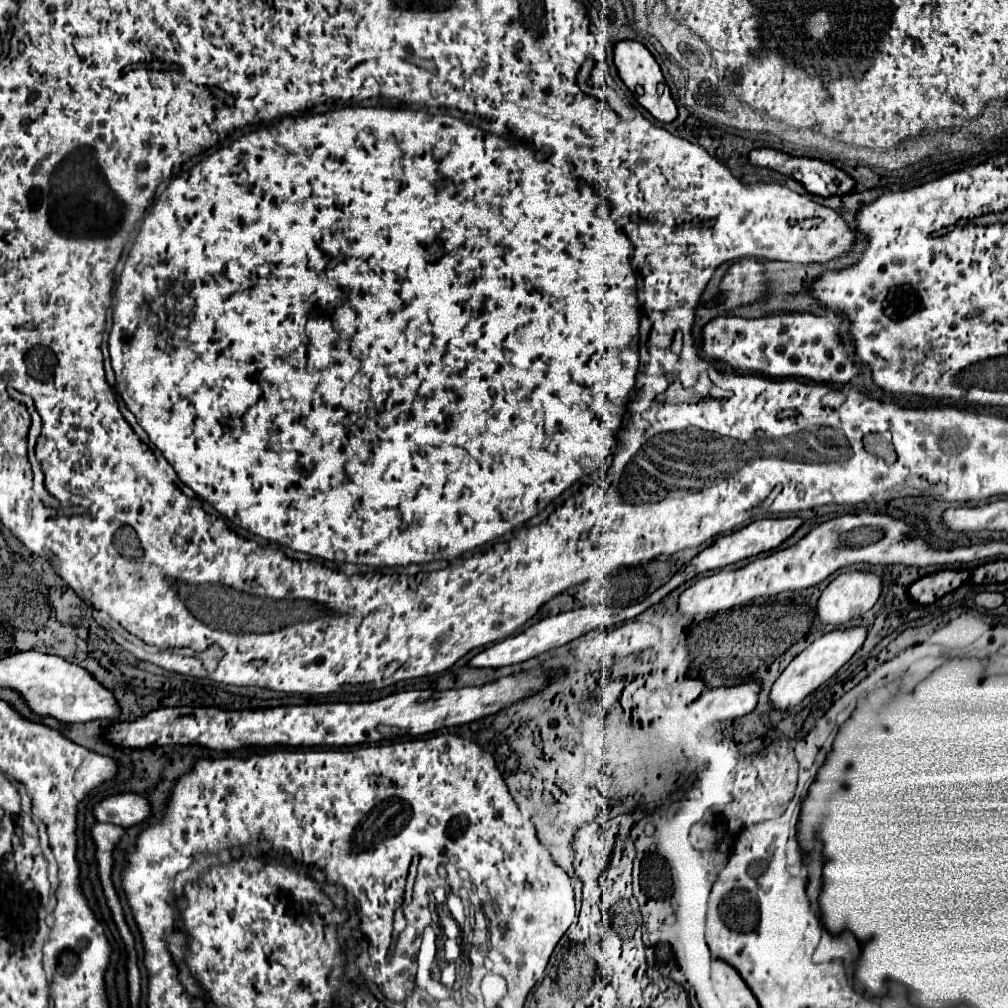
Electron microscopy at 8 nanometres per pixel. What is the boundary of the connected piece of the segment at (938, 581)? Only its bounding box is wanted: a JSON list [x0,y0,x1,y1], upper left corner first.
[907,570,969,606]

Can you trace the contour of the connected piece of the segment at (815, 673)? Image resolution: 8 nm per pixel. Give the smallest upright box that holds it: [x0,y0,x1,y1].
[767,628,865,710]

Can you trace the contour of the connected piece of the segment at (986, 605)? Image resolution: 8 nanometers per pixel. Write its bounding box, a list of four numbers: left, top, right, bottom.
[975,592,1005,610]

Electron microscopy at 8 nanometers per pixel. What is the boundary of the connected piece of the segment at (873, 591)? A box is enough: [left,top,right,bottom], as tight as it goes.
[817,572,881,626]

